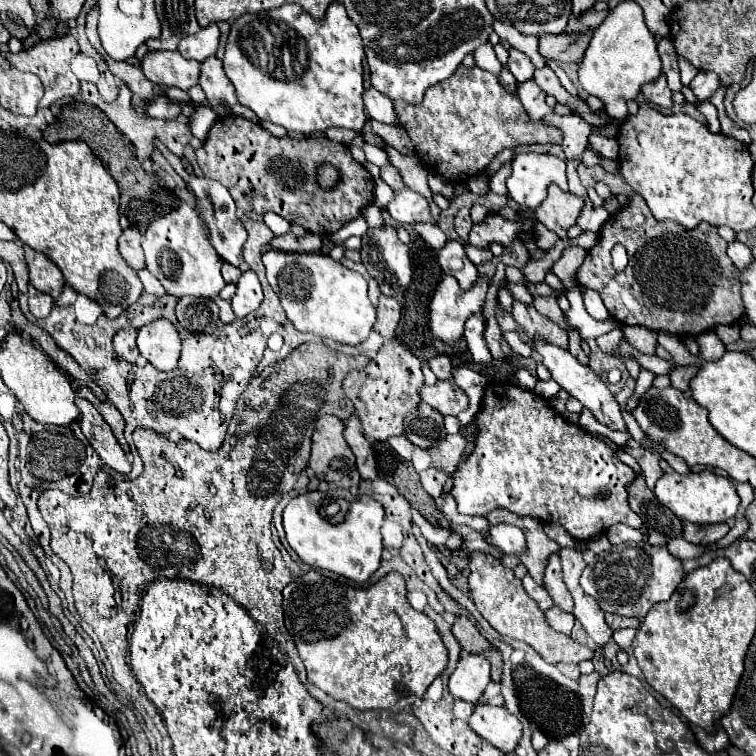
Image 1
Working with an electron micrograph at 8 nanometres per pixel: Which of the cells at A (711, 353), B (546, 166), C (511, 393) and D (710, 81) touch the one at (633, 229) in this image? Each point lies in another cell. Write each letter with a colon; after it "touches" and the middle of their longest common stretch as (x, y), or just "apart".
A: touches (704, 332)
B: apart
C: apart
D: apart

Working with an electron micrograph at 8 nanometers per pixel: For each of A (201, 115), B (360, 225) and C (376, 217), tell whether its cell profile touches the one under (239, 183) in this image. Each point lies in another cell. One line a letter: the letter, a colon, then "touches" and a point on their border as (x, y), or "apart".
A: touches (210, 129)
B: touches (344, 223)
C: touches (365, 207)

